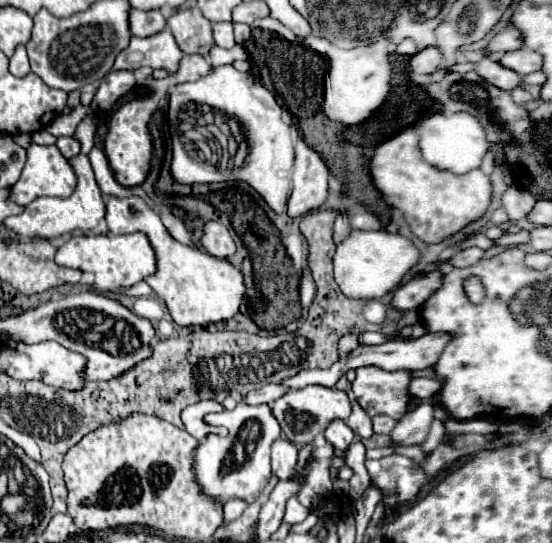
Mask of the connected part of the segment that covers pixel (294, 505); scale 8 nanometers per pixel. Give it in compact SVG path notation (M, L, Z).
M295 497L293 499L289 499L287 501L287 511L285 511L285 519L283 521L287 521L287 523L303 523L305 521L305 517L307 517L307 513L309 513L309 509L305 509Z

